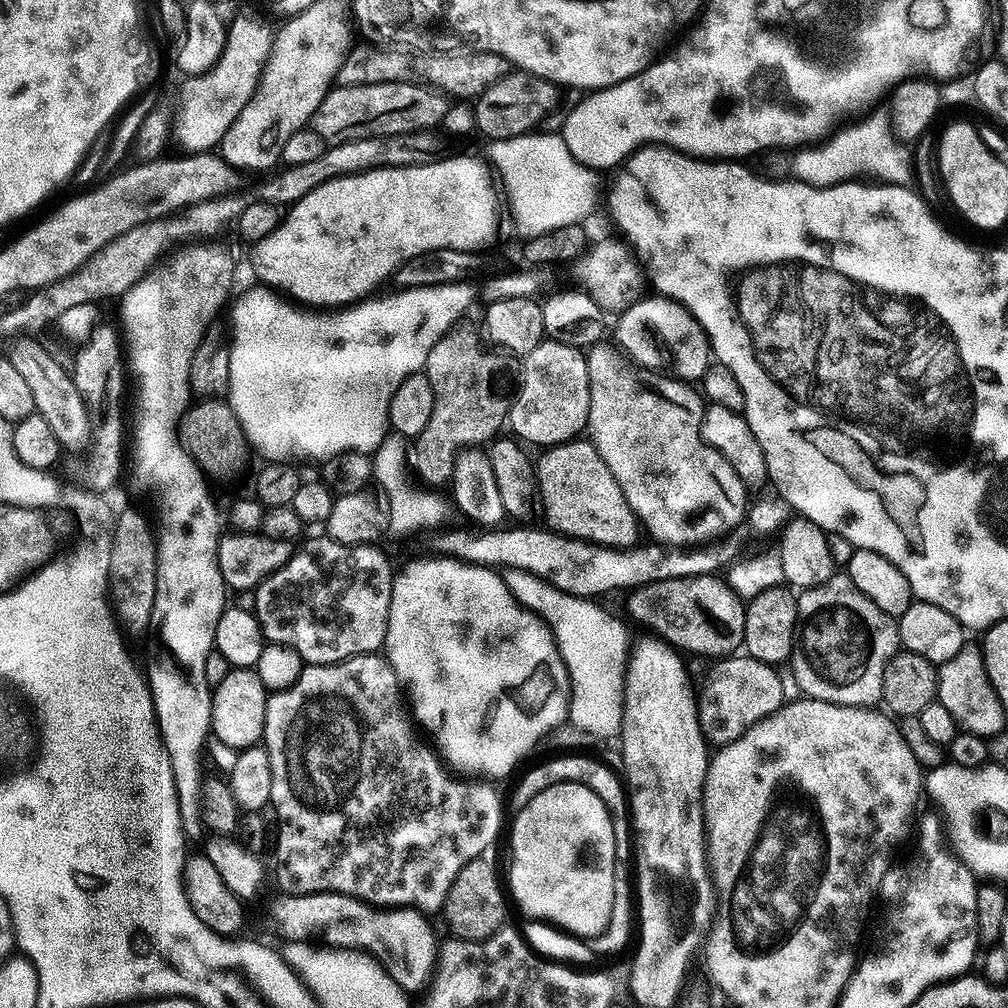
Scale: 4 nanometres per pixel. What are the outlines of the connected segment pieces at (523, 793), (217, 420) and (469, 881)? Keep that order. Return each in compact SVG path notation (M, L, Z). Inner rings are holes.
M556 754L553 760L544 760L541 764L536 764L520 781L516 784L516 789L512 792L513 809L519 810L524 808L530 802L530 798L538 798L542 790L560 783L562 780L573 780L598 794L606 806L606 810L612 819L614 826L614 846L616 847L617 861L624 862L629 859L633 851L634 844L630 839L630 804L626 799L626 788L622 783L621 777L616 776L600 760L595 760L592 754Z
M204 398L196 403L185 412L182 421L184 447L213 481L238 479L248 468L250 445L231 404L220 398Z
M485 854L466 862L466 866L460 868L460 872L450 886L442 909L442 917L444 916L445 922L448 923L448 928L452 931L449 933L453 937L462 940L485 940L505 927L506 892L502 887L501 877L500 880L496 877L496 864L490 857L491 855Z

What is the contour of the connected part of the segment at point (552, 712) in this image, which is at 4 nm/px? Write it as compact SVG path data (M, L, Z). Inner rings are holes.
M433 554L434 556L428 556L425 560L412 560L404 569L399 569L398 575L392 582L392 597L390 598L390 614L388 615L388 629L386 630L386 638L384 639L383 651L386 653L386 659L390 662L390 666L394 670L394 674L400 680L403 691L406 693L407 703L410 705L410 716L413 721L421 729L425 728L426 731L432 735L431 743L434 745L435 751L438 753L441 761L449 769L454 770L457 768L457 773L463 774L468 778L492 778L488 776L508 776L516 768L516 763L531 750L535 744L539 745L544 739L544 735L550 730L554 730L559 724L565 723L570 716L570 685L568 682L568 667L564 665L564 659L562 654L558 650L556 641L552 639L552 629L540 619L537 613L530 611L529 608L522 607L518 601L514 598L514 594L506 586L503 575L499 571L493 570L491 567L484 567L481 564L472 564L464 560L453 559L451 556L443 554Z

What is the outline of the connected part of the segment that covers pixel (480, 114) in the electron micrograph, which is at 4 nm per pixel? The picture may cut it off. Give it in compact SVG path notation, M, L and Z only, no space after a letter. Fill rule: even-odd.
M509 71L494 86L487 88L480 96L475 97L476 111L475 131L488 136L489 141L505 140L522 136L533 131L535 124L540 124L556 108L557 85L540 76L531 76L528 72Z

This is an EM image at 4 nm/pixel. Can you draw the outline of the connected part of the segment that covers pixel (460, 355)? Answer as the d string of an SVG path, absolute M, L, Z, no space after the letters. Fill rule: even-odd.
M454 326L437 342L434 350L430 350L426 365L426 375L436 395L434 414L430 414L426 430L415 437L410 448L410 462L415 471L417 468L419 474L430 482L447 481L460 448L491 441L499 433L496 431L505 427L508 418L509 401L504 401L492 385L496 380L493 349L484 348L485 341L479 331L460 327Z

